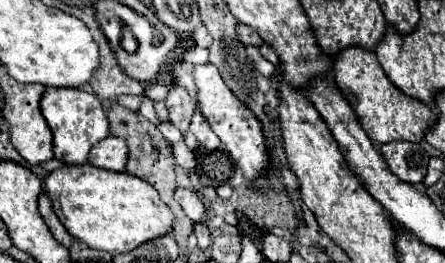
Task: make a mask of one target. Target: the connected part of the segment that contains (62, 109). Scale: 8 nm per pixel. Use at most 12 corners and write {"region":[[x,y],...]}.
{"region":[[47,88],[55,158],[85,164],[109,136],[95,94]]}

